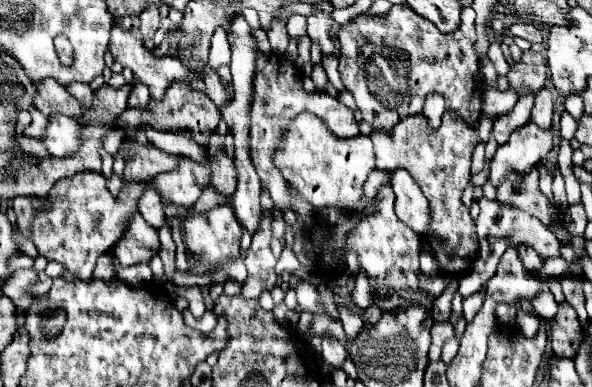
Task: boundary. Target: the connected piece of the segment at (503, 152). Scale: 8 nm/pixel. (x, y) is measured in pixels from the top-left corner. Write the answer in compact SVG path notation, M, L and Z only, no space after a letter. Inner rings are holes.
M530 122L528 126L516 130L508 144L498 148L490 164L488 180L494 186L498 186L510 170L526 174L534 166L540 166L552 148L554 148L552 132L540 130L534 122Z

